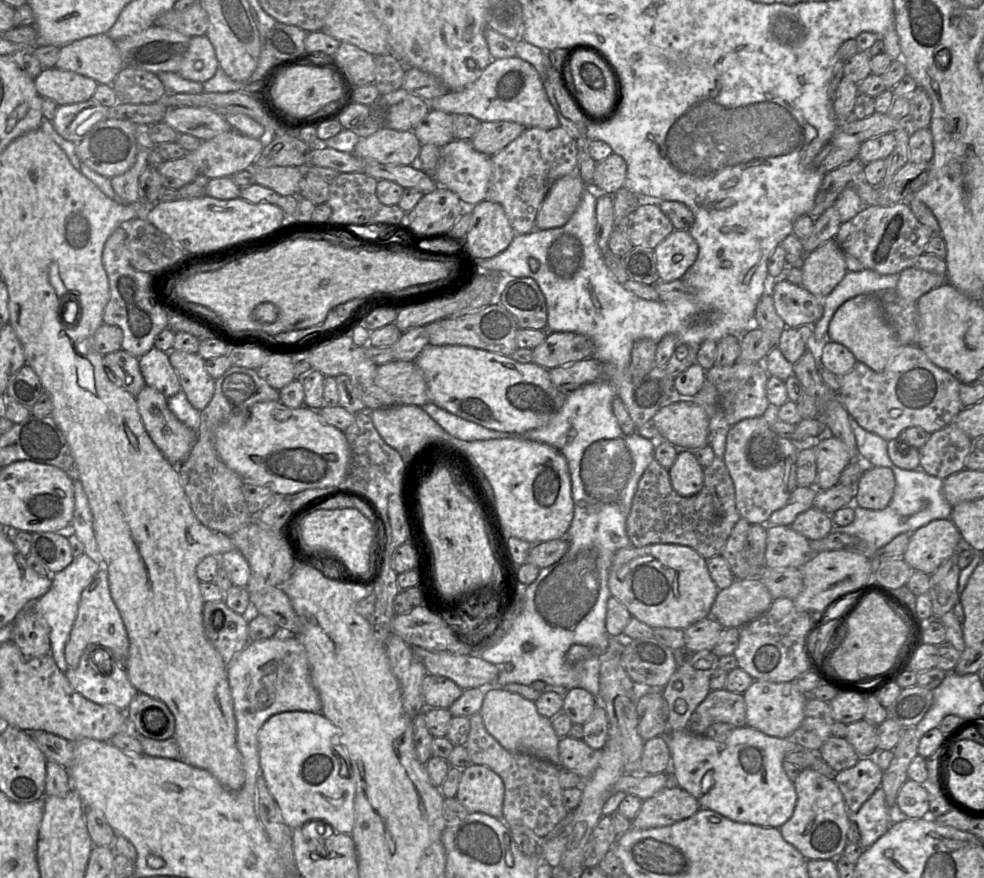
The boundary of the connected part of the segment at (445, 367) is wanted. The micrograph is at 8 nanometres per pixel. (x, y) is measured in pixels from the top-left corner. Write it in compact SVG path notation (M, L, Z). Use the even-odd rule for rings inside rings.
M428 344L415 363L426 379L429 402L494 431L524 433L540 428L562 407L567 396L552 384L548 369L468 346Z

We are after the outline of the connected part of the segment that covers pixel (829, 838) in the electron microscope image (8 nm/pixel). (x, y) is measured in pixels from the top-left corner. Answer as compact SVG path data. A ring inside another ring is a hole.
M807 768L801 771L794 785L797 794L794 813L779 828L784 840L794 846L807 860L835 860L843 856L848 844L847 833L852 816L835 779Z

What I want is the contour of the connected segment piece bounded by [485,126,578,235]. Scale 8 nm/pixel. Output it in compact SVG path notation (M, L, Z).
M562 127L550 130L526 128L505 148L491 156L492 174L486 199L504 208L516 235L535 228L535 219L550 187L559 178L578 173L575 139Z

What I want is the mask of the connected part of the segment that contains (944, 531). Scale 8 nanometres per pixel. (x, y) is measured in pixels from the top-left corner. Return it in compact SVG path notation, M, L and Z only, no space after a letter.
M937 519L911 533L902 558L913 571L931 575L961 547L961 535L954 523Z

